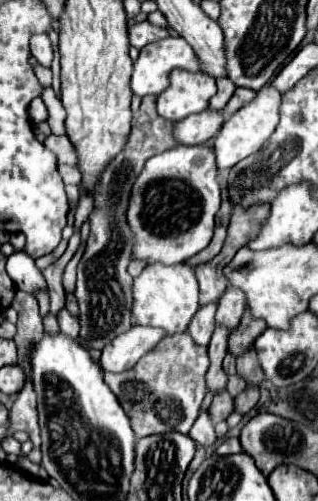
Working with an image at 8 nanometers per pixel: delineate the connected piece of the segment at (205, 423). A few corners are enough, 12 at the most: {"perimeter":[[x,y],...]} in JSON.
{"perimeter":[[209,409],[193,423],[189,437],[211,447],[217,439]]}

